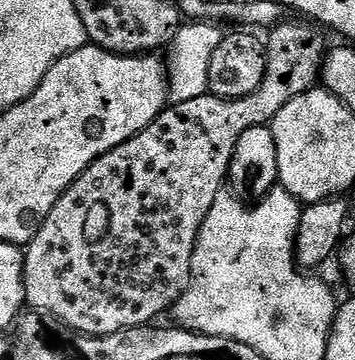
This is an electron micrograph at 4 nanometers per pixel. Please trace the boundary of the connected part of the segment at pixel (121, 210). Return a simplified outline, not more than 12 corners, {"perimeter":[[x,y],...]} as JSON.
{"perimeter":[[312,21],[242,98],[166,105],[23,250],[25,300],[96,338],[189,287],[235,144],[318,85]]}

